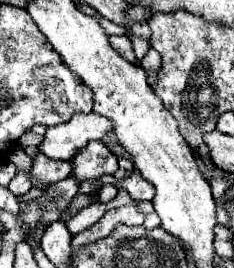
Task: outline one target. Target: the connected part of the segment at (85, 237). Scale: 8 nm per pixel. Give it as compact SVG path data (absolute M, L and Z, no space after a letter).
M120 206L120 208L114 208L114 210L108 210L92 228L76 234L72 238L72 252L84 248L86 244L90 242L96 242L100 238L104 238L106 234L112 232L112 228L116 224L142 224L144 222L144 214L136 208L136 206Z

